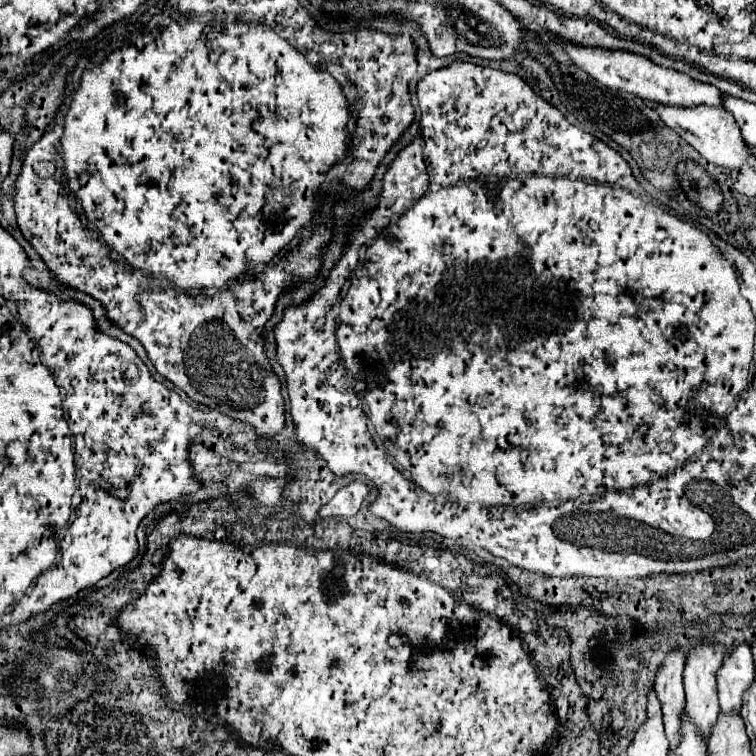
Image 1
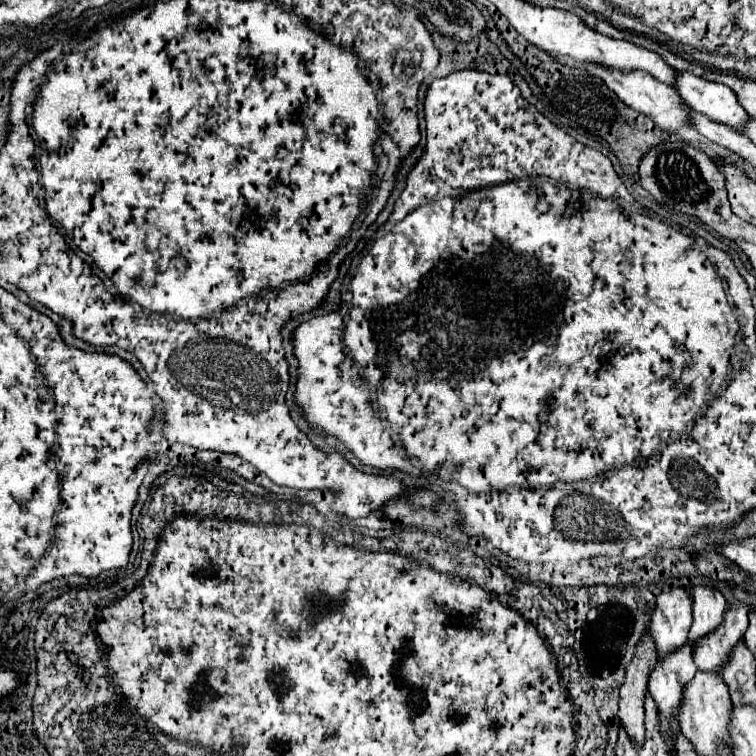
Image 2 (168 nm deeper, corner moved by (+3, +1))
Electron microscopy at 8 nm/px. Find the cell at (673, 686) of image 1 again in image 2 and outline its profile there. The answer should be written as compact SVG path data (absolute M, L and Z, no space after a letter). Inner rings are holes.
M677 588L657 596L657 608L653 612L649 632L659 658L665 658L667 654L683 648L691 622L691 596L687 590Z

